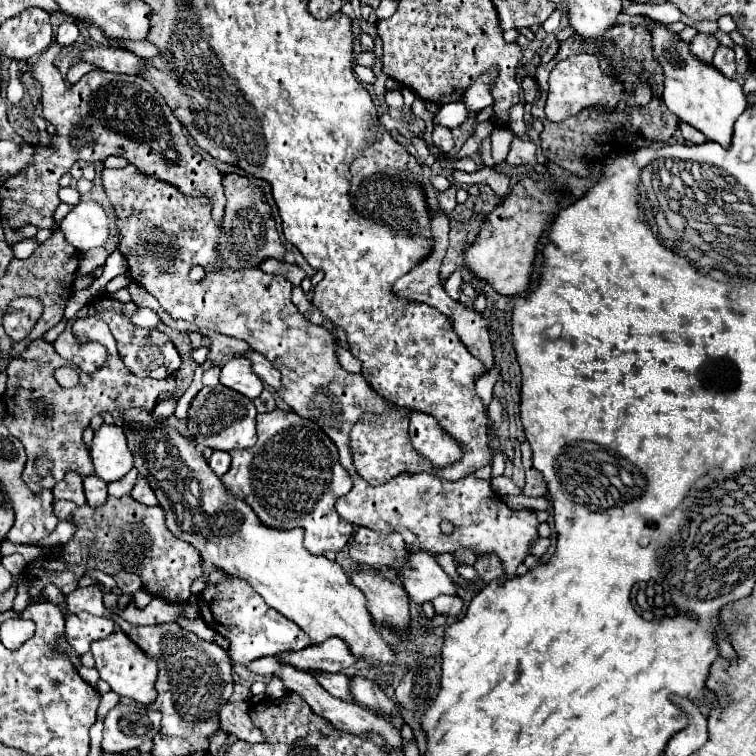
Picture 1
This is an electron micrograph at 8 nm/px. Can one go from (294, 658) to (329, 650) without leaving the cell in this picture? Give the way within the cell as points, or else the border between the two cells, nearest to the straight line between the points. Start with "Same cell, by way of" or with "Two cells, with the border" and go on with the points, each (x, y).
Same cell, by way of (311, 655)

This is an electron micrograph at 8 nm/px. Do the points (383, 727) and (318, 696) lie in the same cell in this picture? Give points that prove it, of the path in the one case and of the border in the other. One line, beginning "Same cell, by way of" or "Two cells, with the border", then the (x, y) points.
Same cell, by way of (355, 720)

